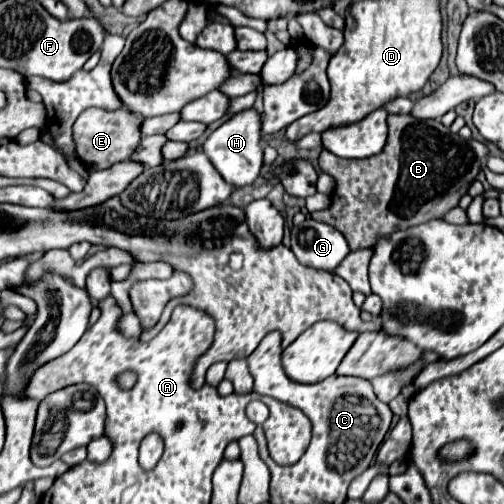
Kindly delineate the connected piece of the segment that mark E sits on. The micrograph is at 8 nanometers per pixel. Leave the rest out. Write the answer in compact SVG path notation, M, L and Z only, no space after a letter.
M89 108L85 110L73 124L73 142L75 142L75 152L93 170L105 170L111 168L117 162L129 160L129 156L135 152L137 144L141 142L141 126L143 118L135 116L133 112L119 108L119 110L101 110L101 108Z

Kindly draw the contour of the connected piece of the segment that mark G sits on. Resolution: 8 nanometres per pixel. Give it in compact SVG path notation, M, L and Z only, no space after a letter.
M309 214L303 224L291 228L291 250L301 264L319 270L333 270L349 254L341 232L313 220Z

